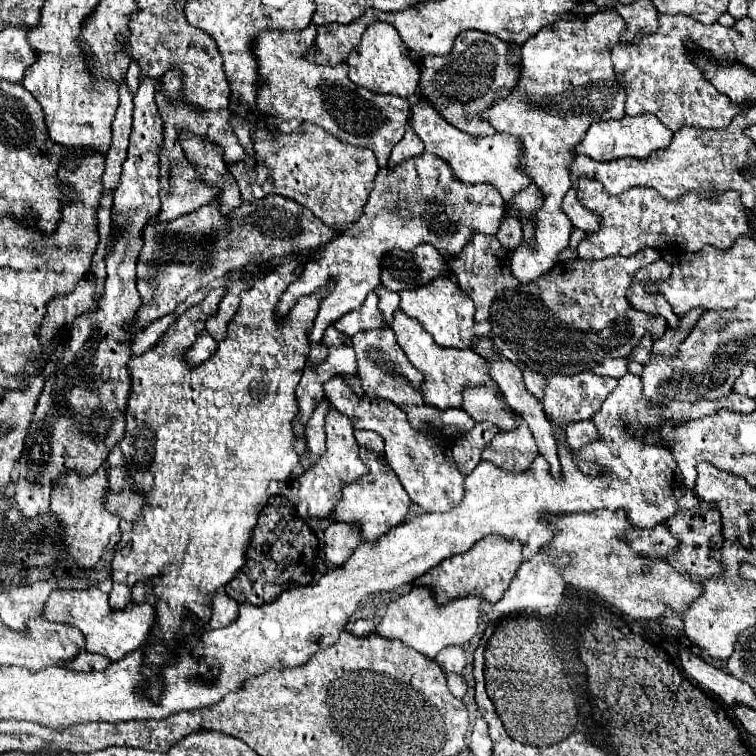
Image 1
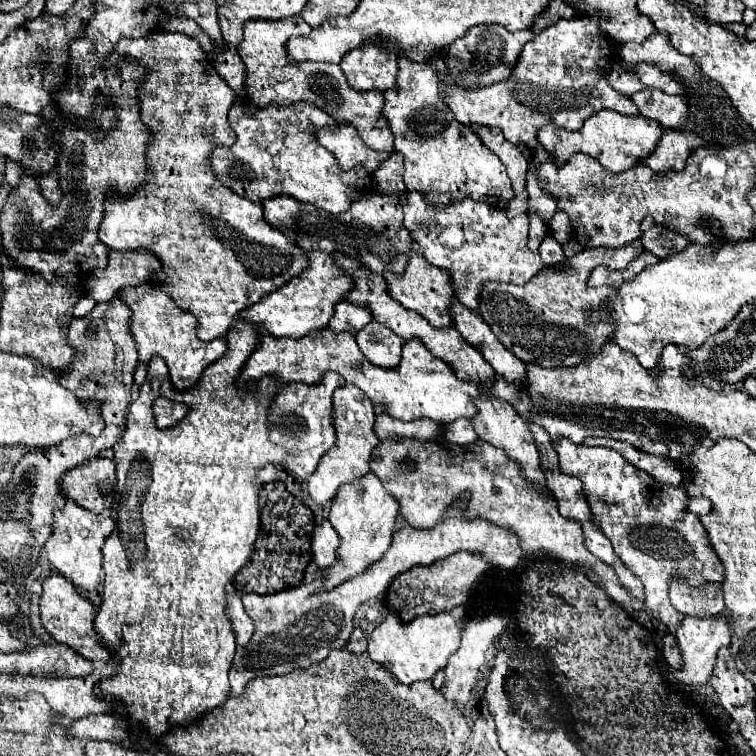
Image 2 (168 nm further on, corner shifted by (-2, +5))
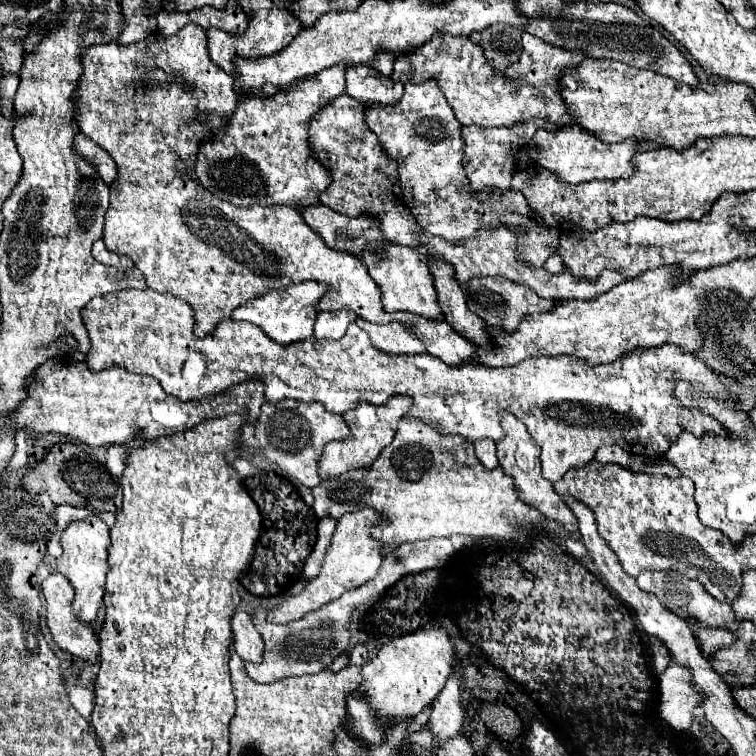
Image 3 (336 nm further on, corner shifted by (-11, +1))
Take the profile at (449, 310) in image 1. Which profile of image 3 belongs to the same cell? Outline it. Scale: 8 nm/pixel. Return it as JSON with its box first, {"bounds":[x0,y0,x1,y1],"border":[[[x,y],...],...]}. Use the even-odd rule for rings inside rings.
{"bounds":[357,243,443,319],"border":[[[389,243],[383,247],[383,255],[363,251],[357,257],[363,261],[369,275],[379,285],[385,311],[389,311],[389,313],[409,311],[409,313],[421,315],[425,319],[439,319],[443,315],[443,311],[439,309],[439,303],[437,303],[437,293],[435,293],[435,287],[431,281],[431,273],[427,269],[427,255],[419,253],[419,249]]]}

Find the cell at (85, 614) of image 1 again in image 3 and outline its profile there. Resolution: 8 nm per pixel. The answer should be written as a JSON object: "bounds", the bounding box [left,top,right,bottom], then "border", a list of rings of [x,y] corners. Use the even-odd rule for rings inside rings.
{"bounds":[41,573,99,663],"border":[[[53,573],[41,583],[41,593],[45,595],[45,601],[47,601],[47,607],[45,607],[47,627],[53,641],[59,645],[59,649],[95,663],[99,653],[99,643],[95,639],[95,631],[91,629],[91,625],[83,625],[83,621],[75,621],[75,615],[71,613],[71,597],[75,595],[75,591],[71,589],[71,583],[61,573]]]}

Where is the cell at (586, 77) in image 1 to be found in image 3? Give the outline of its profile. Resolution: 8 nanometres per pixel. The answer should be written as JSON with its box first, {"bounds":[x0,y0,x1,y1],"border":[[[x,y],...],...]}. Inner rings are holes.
{"bounds":[391,33,583,127],"border":[[[435,33],[435,37],[415,49],[415,53],[399,57],[399,61],[395,61],[391,79],[399,83],[425,83],[429,79],[435,79],[447,97],[447,103],[453,107],[455,119],[461,125],[513,127],[531,117],[543,117],[559,125],[567,125],[567,121],[571,121],[571,115],[559,97],[555,77],[559,77],[559,69],[567,69],[567,65],[579,65],[583,59],[583,53],[571,53],[547,45],[531,33],[523,33],[521,59],[499,73],[487,63],[483,47],[479,43],[473,43],[467,35]]]}

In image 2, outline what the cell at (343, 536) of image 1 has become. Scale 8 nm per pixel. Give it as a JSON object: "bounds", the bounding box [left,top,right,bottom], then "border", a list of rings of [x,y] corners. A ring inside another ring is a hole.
{"bounds":[312,521,338,569],"border":[[[322,521],[322,525],[316,527],[312,535],[312,559],[318,563],[318,567],[326,569],[338,559],[338,547],[338,533],[330,525],[330,521]]]}

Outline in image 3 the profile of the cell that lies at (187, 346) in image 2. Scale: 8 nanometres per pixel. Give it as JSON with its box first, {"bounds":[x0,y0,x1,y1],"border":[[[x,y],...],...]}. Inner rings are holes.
{"bounds":[81,289,735,483],"border":[[[123,289],[93,297],[93,301],[83,307],[81,315],[91,339],[91,349],[85,359],[91,369],[107,369],[111,365],[119,365],[133,373],[151,375],[163,385],[167,393],[179,397],[181,401],[219,395],[227,387],[243,383],[251,377],[261,377],[267,387],[265,397],[271,403],[287,397],[307,403],[317,401],[325,405],[327,411],[339,415],[349,409],[355,409],[357,403],[383,405],[393,395],[409,395],[413,399],[413,407],[409,409],[411,417],[421,419],[441,435],[461,435],[469,443],[481,439],[491,439],[495,443],[501,441],[505,437],[505,431],[501,427],[501,413],[509,411],[525,423],[529,435],[539,443],[543,477],[551,483],[557,483],[569,469],[587,465],[601,445],[619,445],[627,453],[637,455],[657,455],[665,453],[675,443],[675,437],[679,437],[679,433],[683,431],[689,431],[697,437],[707,431],[723,433],[723,427],[713,417],[707,417],[703,413],[691,413],[689,409],[679,409],[679,405],[675,405],[675,381],[683,377],[687,377],[687,381],[699,383],[699,389],[703,389],[703,393],[715,393],[715,397],[719,397],[721,401],[735,403],[735,397],[719,383],[719,377],[705,361],[695,355],[679,353],[679,347],[671,343],[659,345],[655,349],[639,349],[629,353],[627,357],[621,357],[619,361],[595,367],[583,365],[583,361],[571,361],[571,357],[535,357],[511,369],[487,369],[479,365],[467,365],[467,371],[457,371],[455,367],[443,363],[429,353],[383,353],[355,323],[349,325],[345,337],[339,341],[309,337],[307,341],[281,347],[253,323],[223,319],[211,333],[201,339],[193,335],[193,309],[183,299],[169,293],[163,295],[153,289]]]}

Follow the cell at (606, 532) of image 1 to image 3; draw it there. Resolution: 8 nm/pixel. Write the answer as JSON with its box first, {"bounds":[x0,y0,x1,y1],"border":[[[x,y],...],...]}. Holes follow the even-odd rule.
{"bounds":[313,415,567,545],"border":[[[411,415],[401,417],[393,441],[367,469],[351,469],[335,479],[325,479],[313,489],[313,511],[317,517],[339,519],[343,513],[373,507],[387,521],[371,527],[371,535],[383,545],[413,543],[431,537],[491,537],[503,541],[523,541],[531,529],[541,527],[561,539],[567,533],[539,517],[531,505],[523,505],[511,489],[511,477],[503,469],[487,471],[477,459],[473,445],[463,445],[459,437],[443,437]]]}

